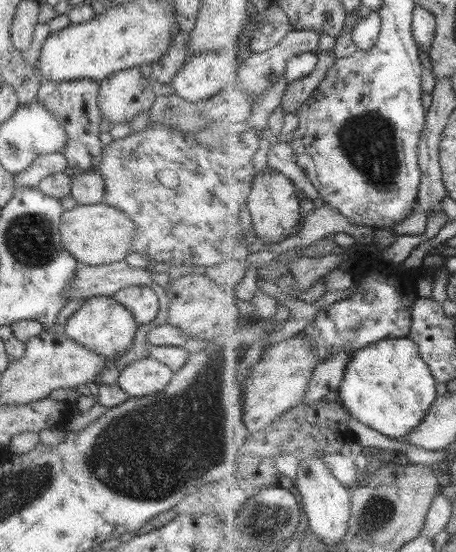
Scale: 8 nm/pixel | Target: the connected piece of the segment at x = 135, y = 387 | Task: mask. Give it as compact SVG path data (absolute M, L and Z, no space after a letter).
M146 356L123 367L116 384L129 397L139 398L159 394L167 387L172 374L165 364Z

